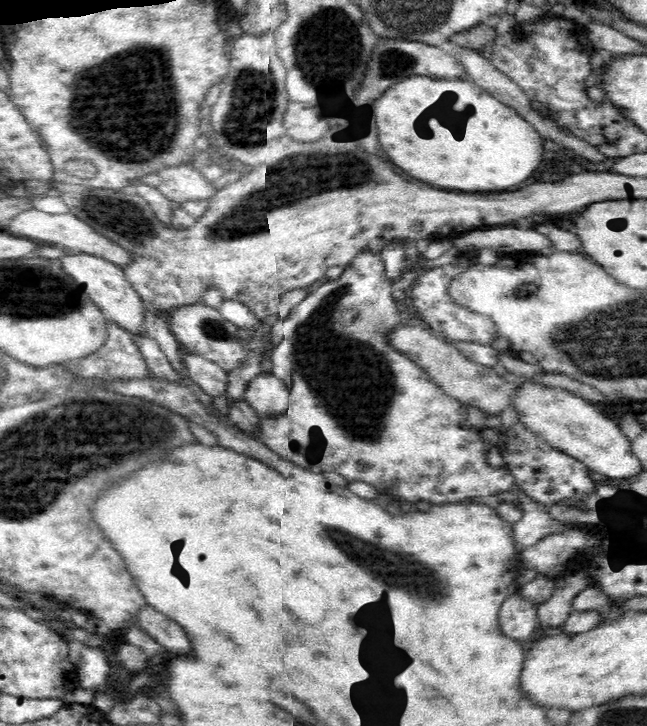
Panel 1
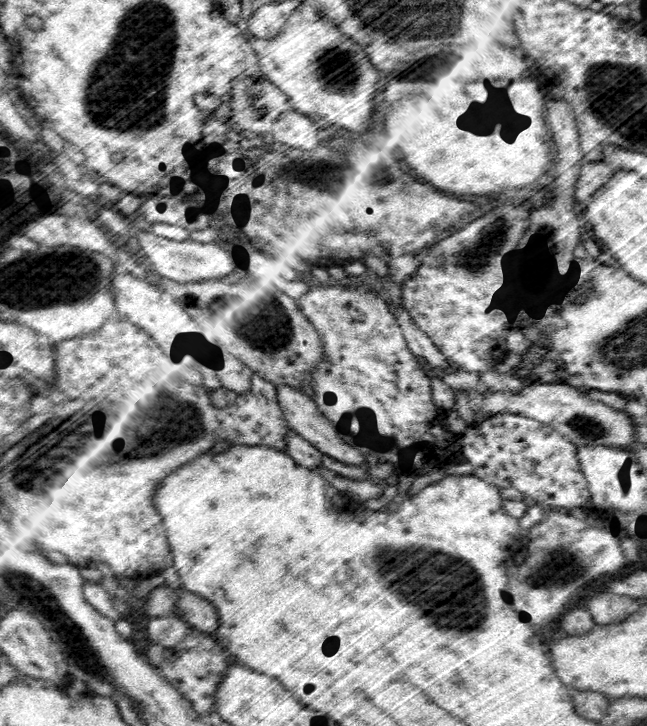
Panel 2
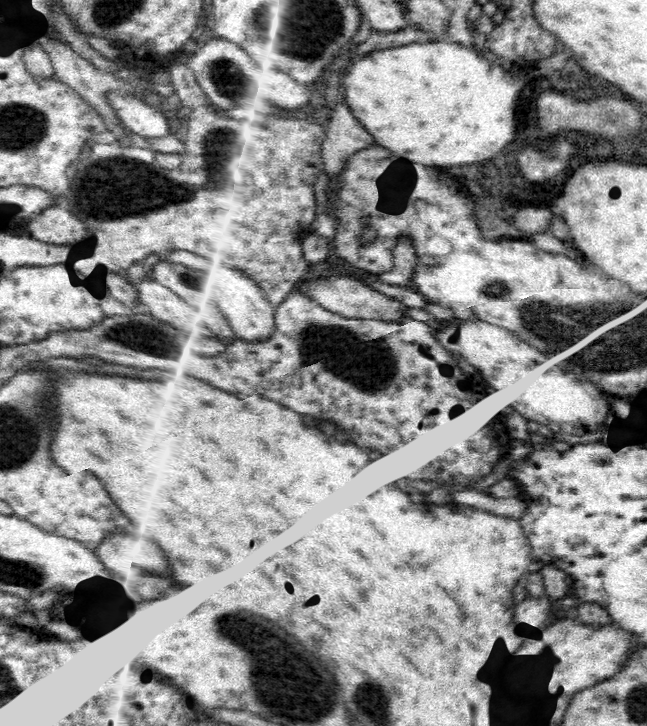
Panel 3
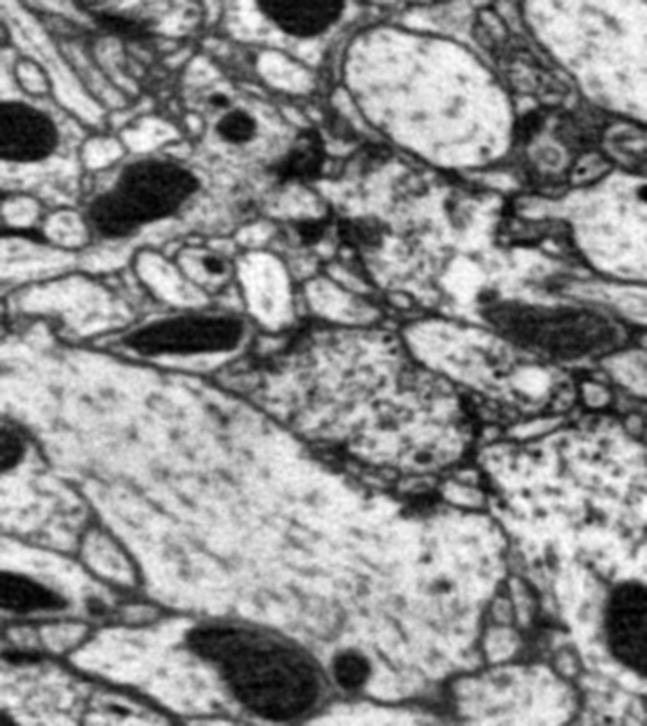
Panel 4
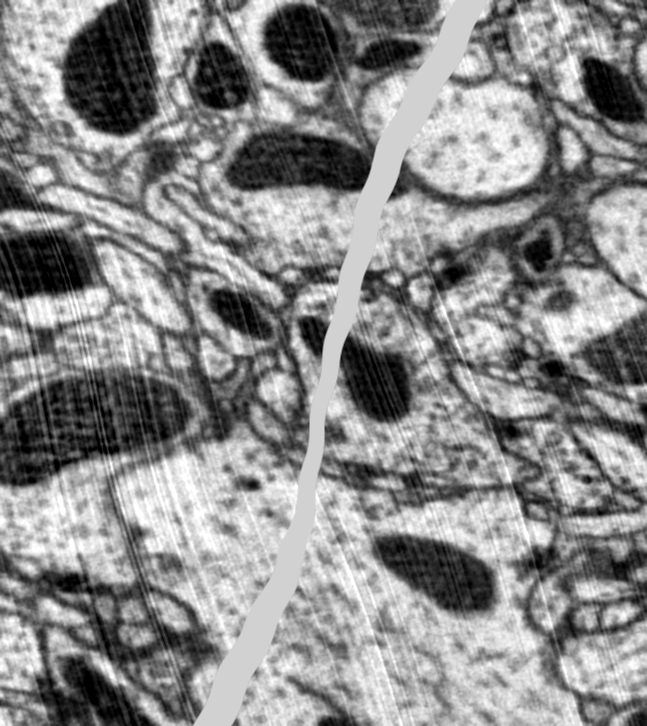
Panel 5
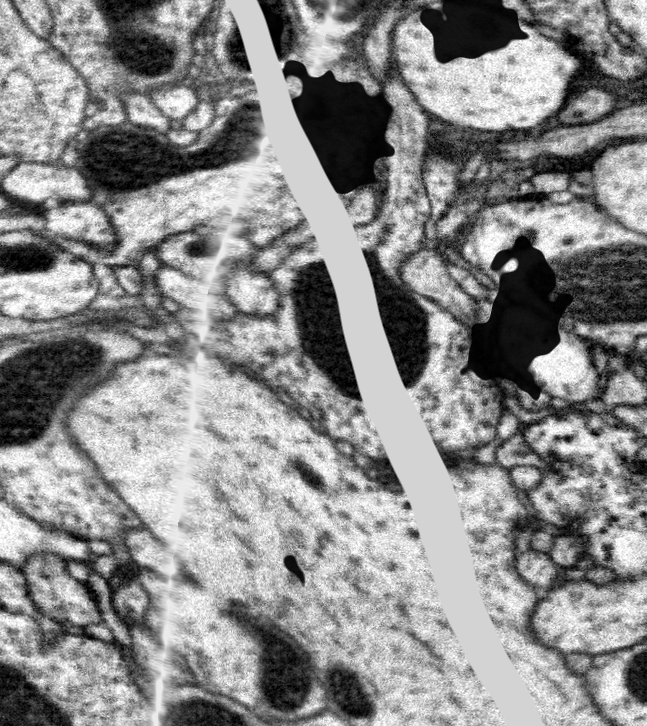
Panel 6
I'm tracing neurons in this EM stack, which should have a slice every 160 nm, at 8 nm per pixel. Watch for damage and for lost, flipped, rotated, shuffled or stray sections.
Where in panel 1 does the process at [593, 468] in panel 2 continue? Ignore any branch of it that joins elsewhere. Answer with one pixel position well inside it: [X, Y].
[573, 424]

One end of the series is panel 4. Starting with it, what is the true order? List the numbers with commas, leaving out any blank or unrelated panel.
4, 3, 6, 1, 5, 2

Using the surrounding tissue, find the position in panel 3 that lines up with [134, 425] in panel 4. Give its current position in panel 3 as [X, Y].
[125, 417]

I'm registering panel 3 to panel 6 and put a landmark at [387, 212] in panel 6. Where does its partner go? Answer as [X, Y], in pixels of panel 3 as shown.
[335, 253]

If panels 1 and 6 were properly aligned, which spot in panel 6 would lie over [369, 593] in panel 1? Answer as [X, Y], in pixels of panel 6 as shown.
[350, 548]

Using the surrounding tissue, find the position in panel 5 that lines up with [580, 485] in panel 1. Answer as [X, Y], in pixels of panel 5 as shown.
[590, 481]

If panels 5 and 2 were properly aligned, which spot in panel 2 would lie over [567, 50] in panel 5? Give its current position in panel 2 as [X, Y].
[571, 50]

